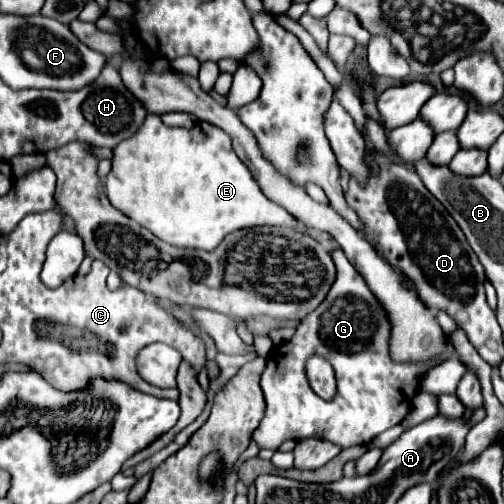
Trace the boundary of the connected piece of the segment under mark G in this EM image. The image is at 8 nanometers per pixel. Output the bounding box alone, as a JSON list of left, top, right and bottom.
[252,249,454,451]

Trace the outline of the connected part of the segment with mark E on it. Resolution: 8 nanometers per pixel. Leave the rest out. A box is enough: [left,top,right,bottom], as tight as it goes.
[106,115,298,251]

